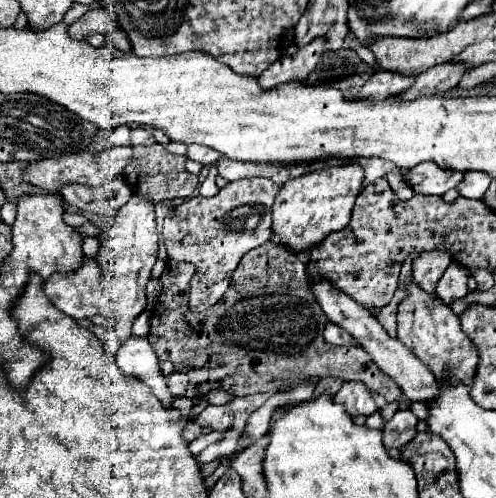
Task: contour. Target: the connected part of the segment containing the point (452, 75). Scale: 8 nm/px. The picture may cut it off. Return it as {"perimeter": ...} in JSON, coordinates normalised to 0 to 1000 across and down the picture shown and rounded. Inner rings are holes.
{"perimeter":[[[889,127],[881,135],[869,135],[865,143],[849,147],[837,167],[808,187],[813,199],[837,199],[845,187],[849,191],[877,191],[877,187],[893,187],[905,183],[913,175],[921,175],[921,167],[929,163],[929,155],[938,151],[938,135],[929,135],[929,127]]]}

